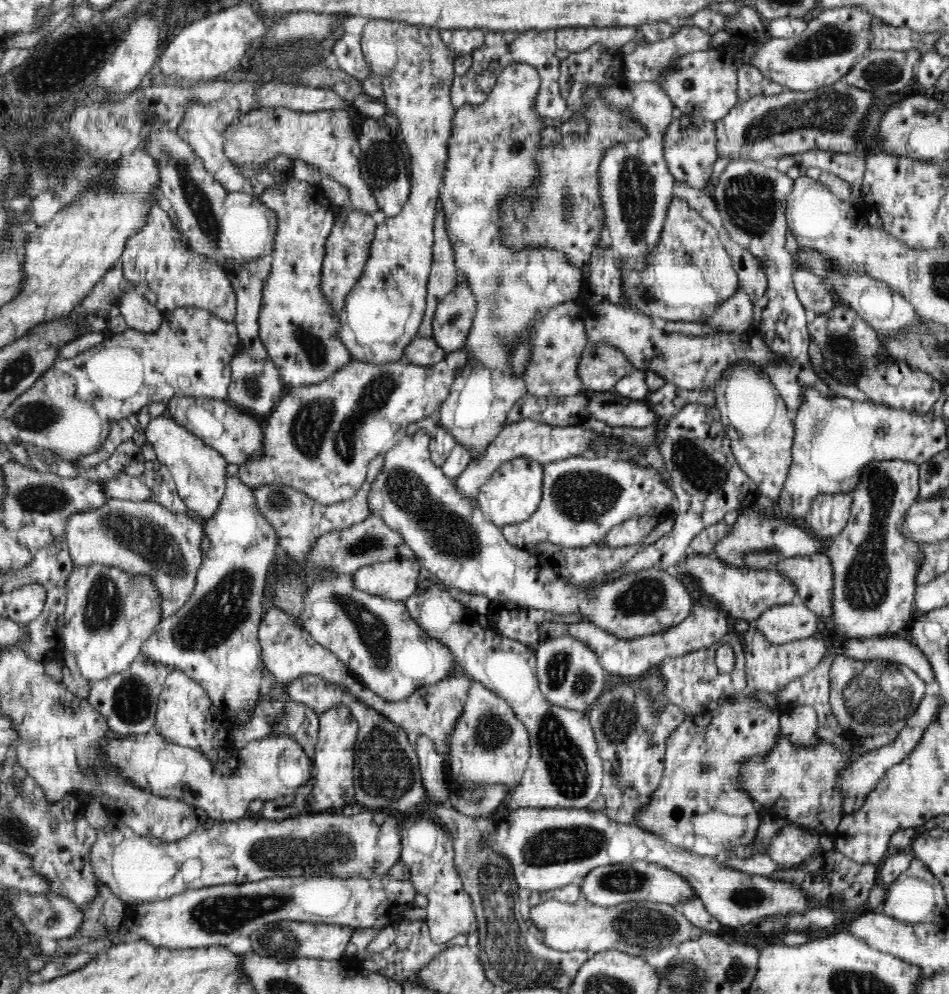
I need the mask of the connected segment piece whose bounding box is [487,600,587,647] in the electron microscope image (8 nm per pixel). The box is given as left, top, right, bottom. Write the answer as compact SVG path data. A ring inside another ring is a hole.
M500 600L490 604L487 618L493 622L494 628L501 635L531 647L545 638L540 630L542 622L578 625L578 622L587 621L580 613L552 613L552 611Z

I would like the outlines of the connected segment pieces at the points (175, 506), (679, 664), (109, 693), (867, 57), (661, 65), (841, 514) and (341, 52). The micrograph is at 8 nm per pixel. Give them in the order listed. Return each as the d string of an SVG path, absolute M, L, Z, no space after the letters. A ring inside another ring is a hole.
M157 459L145 461L143 474L143 480L151 491L152 500L174 513L188 512L167 466Z
M733 628L713 646L692 651L682 656L668 657L664 659L664 664L661 664L658 668L662 668L662 678L666 680L665 694L667 702L677 705L688 715L711 710L718 704L726 702L728 697L738 693L740 690L748 689L745 673L744 644L742 636L734 631ZM722 645L730 645L735 657L735 664L729 674L721 674L720 669L716 667L716 661L714 661L716 651Z
M140 654L126 670L90 683L86 700L108 719L108 725L120 736L153 732L160 692L170 669L167 665L147 660Z
M924 49L907 51L868 50L843 77L850 86L874 94L901 92L912 82Z
M695 25L681 27L666 40L638 45L632 53L626 54L621 75L634 82L657 82L682 54L708 50L712 37Z
M820 493L812 500L802 527L810 529L818 539L831 542L848 524L852 506L852 493Z
M344 34L340 40L334 42L332 51L335 54L338 66L359 81L373 74L372 67L364 59L362 47L360 47L360 34Z

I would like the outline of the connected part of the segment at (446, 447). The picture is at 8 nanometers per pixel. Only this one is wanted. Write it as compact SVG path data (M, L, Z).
M440 408L436 409L426 420L416 421L407 427L407 435L414 435L422 430L431 437L429 444L430 457L439 467L450 456L457 445L454 436L440 423Z

